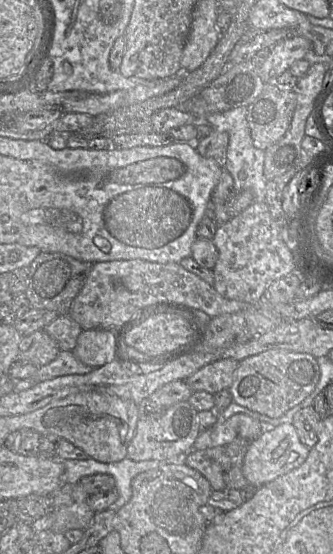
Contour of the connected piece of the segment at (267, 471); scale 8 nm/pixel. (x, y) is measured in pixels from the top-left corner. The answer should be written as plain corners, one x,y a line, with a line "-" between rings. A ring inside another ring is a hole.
292,423
269,427
250,441
242,471
249,485
261,487
300,466
307,458
310,448
304,445

